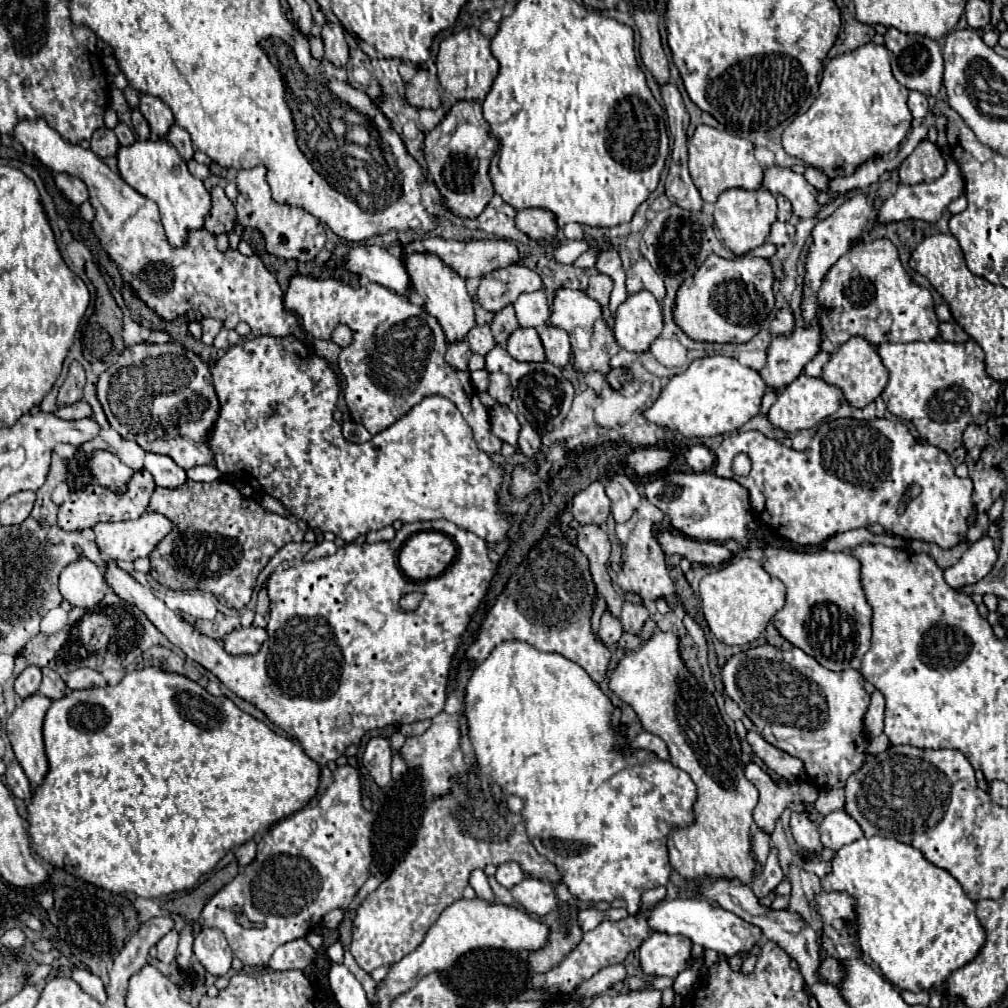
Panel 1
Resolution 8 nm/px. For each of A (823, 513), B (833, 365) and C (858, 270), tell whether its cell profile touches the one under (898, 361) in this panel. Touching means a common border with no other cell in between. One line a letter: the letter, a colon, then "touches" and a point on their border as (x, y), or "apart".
A: touches (937, 446)
B: touches (885, 367)
C: touches (907, 342)

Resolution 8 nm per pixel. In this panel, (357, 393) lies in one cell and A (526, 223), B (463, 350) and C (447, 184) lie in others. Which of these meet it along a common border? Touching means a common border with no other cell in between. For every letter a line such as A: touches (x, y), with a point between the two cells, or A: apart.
A: apart
B: touches (449, 364)
C: apart

